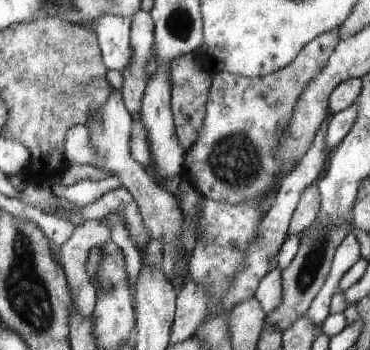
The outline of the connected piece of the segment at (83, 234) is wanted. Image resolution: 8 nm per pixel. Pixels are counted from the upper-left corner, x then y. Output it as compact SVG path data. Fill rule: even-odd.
M105 216L87 219L84 223L77 225L74 228L71 238L60 246L60 261L66 276L66 281L68 282L68 287L70 288L73 306L79 318L83 318L83 320L91 316L97 300L95 287L91 284L88 274L86 273L88 252L93 247L101 248L103 244L107 244L111 241L112 236L110 232L111 229Z

